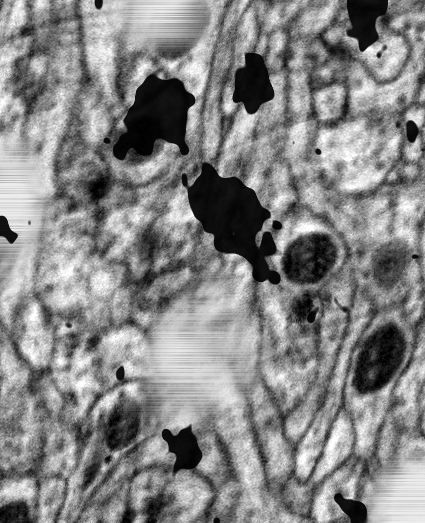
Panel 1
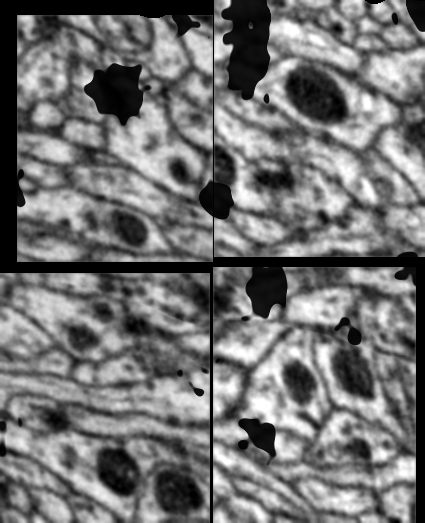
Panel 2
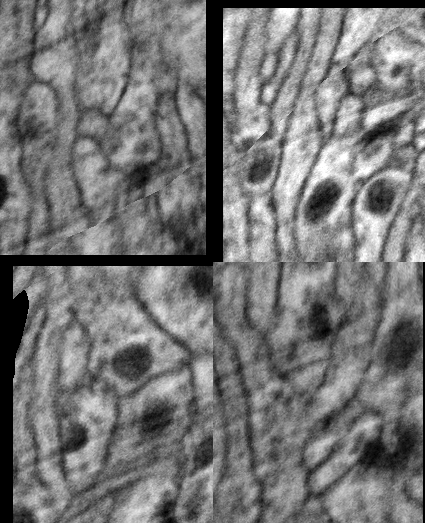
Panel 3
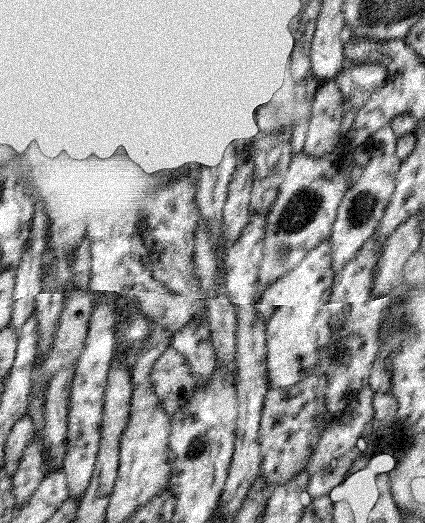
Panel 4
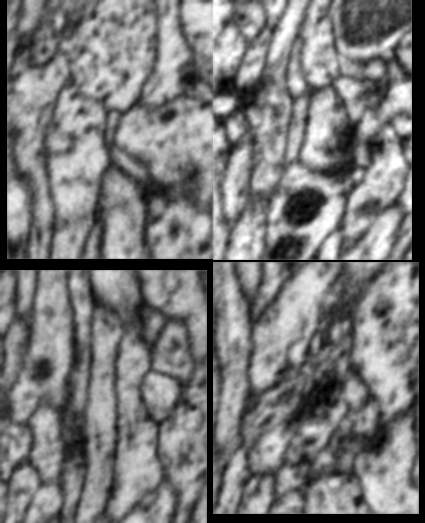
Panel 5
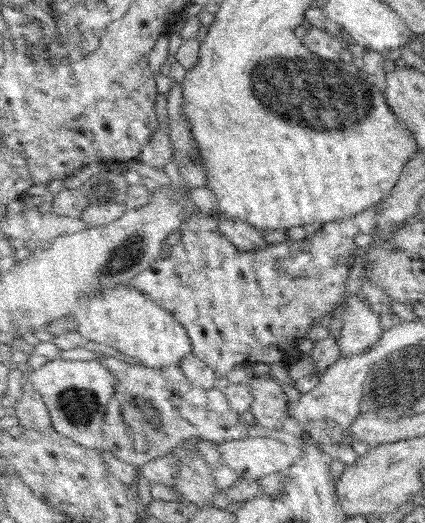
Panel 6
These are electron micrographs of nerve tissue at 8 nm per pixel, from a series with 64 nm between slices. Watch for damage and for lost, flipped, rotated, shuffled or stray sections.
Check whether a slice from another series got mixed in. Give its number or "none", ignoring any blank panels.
6

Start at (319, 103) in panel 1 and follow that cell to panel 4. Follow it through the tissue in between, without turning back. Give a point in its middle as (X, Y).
(327, 110)

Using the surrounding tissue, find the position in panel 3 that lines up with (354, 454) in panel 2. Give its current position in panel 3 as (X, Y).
(68, 432)

